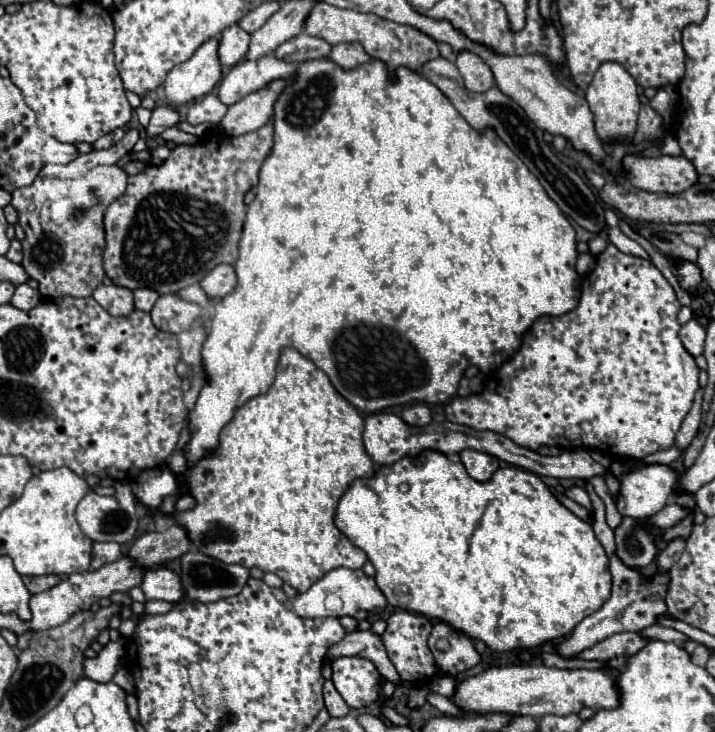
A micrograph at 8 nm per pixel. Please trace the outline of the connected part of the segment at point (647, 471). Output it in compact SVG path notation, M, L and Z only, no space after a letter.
M665 464L637 468L623 476L615 506L621 516L633 516L635 520L649 518L667 504L675 484L677 474Z

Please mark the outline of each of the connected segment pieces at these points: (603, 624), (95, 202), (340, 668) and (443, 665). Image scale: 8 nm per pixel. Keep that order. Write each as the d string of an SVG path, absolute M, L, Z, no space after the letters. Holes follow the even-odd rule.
M587 484L587 492L591 496L591 502L593 502L593 516L595 516L595 522L593 522L593 530L595 530L595 536L597 540L603 544L605 552L607 552L607 558L609 558L609 564L611 564L611 574L613 574L613 590L611 590L611 598L593 614L589 614L587 618L583 618L575 630L571 632L569 638L565 638L561 644L555 646L555 652L561 656L561 658L575 658L577 652L583 652L585 648L591 648L595 646L597 642L617 634L617 632L625 632L625 630L643 630L651 624L655 624L655 618L659 614L667 614L667 608L665 608L665 592L667 592L667 582L669 582L669 574L655 574L651 582L645 582L643 576L633 570L633 568L627 568L625 564L621 564L621 560L617 560L617 554L615 554L615 536L613 536L613 530L607 526L605 522L605 506L601 502L601 498L593 492L591 484Z
M97 166L77 180L37 178L31 186L15 190L11 206L19 212L19 224L25 230L23 268L39 282L43 298L91 296L103 282L105 272L101 254L105 248L105 210L127 188L127 172L113 166Z
M337 658L333 662L333 684L339 690L339 694L343 696L343 700L347 702L347 706L351 706L351 708L363 708L379 698L381 688L377 684L377 680L379 680L377 668L365 658Z
M443 622L433 626L433 632L429 636L429 648L433 652L433 658L435 658L437 666L439 666L439 670L443 674L449 674L449 676L465 672L465 670L477 666L479 660L481 660L477 650L473 648L471 638L467 638L463 632L455 630L455 628L451 628L449 624L443 624ZM439 638L447 638L451 648L445 650L445 652L437 650L435 642Z

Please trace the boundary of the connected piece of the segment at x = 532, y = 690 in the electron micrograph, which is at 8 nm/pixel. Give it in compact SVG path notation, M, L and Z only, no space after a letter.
M523 664L523 666L495 666L473 678L457 684L455 696L451 698L465 712L507 712L525 716L567 716L579 714L583 706L587 708L617 708L619 688L611 676L601 670L559 670L545 664Z

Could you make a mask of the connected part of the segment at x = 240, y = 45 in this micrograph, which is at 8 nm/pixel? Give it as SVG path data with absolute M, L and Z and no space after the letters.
M233 24L227 30L223 30L219 38L219 60L223 66L235 66L241 62L249 50L251 36L239 26Z

